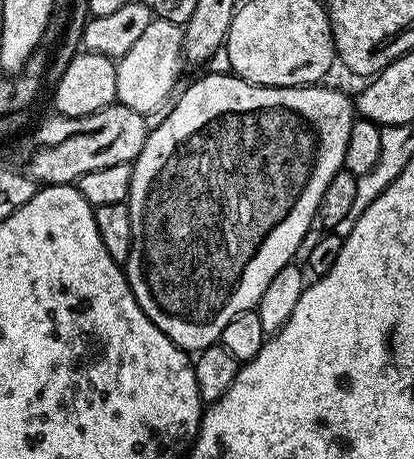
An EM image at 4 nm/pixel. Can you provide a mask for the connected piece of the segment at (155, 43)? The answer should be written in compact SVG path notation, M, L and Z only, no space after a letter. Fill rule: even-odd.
M153 18L142 38L138 38L138 42L134 42L134 46L130 46L116 64L117 101L141 114L159 109L164 104L163 100L173 95L172 87L180 76L183 47L184 30L181 25Z

